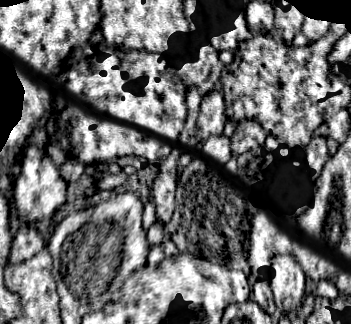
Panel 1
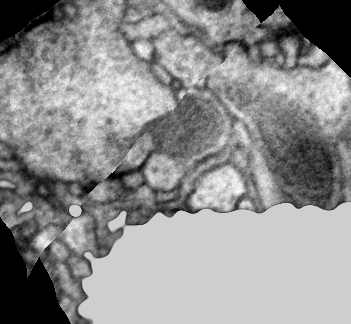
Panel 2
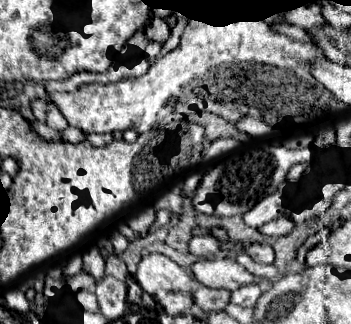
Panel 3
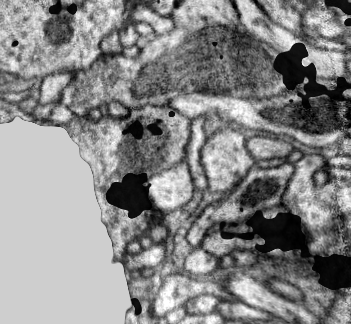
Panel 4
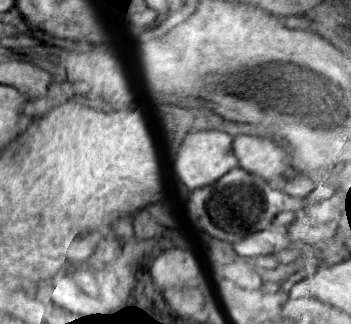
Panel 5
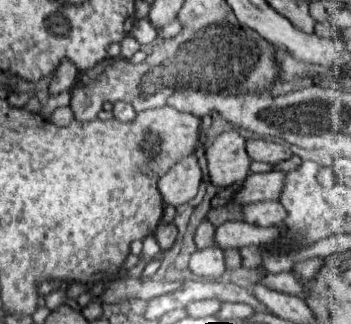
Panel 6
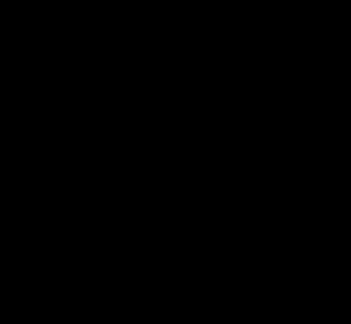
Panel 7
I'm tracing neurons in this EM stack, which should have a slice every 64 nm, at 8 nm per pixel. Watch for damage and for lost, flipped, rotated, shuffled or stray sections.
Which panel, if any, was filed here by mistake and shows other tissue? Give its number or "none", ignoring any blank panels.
1

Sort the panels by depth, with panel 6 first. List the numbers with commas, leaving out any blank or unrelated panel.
6, 4, 2, 3, 5

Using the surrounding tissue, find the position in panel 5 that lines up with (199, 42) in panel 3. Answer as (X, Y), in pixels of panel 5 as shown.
(192, 39)

